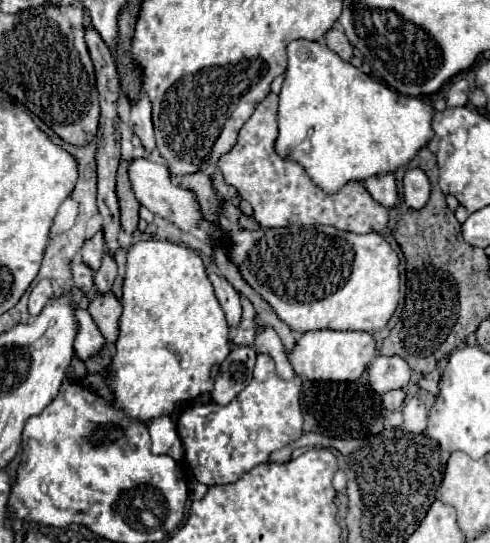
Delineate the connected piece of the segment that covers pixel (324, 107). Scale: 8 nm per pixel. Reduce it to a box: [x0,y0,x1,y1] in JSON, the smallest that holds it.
[276,40,434,194]

